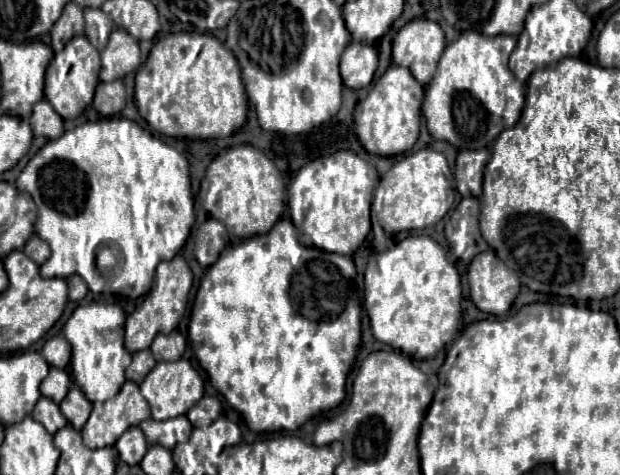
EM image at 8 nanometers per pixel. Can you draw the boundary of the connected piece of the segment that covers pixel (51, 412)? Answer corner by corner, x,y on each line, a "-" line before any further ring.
39,398
39,402
33,408
31,416
37,422
41,422
49,434
55,434
57,430
61,430
61,426
67,426
65,416
61,414
59,406
53,400
49,400
49,398

